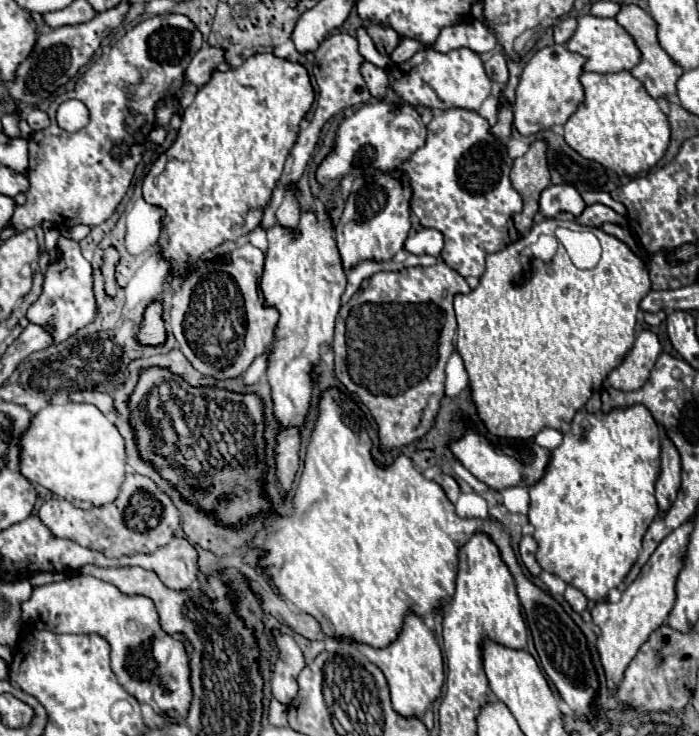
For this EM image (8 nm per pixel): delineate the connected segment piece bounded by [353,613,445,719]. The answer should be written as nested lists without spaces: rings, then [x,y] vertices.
[[[409,613],[397,641],[393,641],[385,649],[373,649],[373,647],[361,645],[361,643],[355,643],[353,647],[359,649],[371,663],[375,663],[383,671],[383,675],[387,677],[393,709],[403,717],[423,719],[425,711],[439,697],[441,687],[443,687],[443,679],[445,679],[441,649],[437,645],[435,635],[425,625],[425,621],[421,617]]]

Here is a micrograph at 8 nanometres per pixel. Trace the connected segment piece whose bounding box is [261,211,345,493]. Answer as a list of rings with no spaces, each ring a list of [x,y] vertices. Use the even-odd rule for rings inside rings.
[[[303,211],[303,219],[299,221],[299,239],[291,239],[283,227],[271,227],[267,231],[269,251],[265,255],[265,271],[261,277],[261,291],[263,291],[263,305],[275,307],[279,311],[279,321],[275,325],[271,351],[269,351],[269,365],[267,365],[267,383],[271,387],[273,399],[273,415],[279,423],[279,431],[275,435],[277,447],[275,455],[275,479],[283,493],[291,489],[295,473],[299,469],[299,445],[301,445],[301,423],[305,423],[307,411],[311,407],[313,395],[313,367],[321,361],[321,347],[331,345],[333,341],[333,327],[335,317],[341,307],[341,293],[345,291],[345,271],[341,267],[341,257],[331,233],[331,221],[319,221],[315,213]]]

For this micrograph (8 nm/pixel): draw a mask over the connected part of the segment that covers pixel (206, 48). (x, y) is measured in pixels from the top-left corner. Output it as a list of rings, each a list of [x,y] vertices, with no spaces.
[[[203,43],[203,47],[195,53],[193,61],[189,63],[189,67],[185,71],[185,79],[195,83],[197,87],[201,87],[211,79],[211,73],[217,71],[223,61],[225,61],[225,49]]]

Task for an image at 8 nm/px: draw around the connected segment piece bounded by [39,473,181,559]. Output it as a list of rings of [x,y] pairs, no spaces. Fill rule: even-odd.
[[[139,473],[127,475],[119,497],[109,505],[83,511],[73,507],[65,499],[49,499],[39,507],[39,519],[47,529],[51,529],[55,537],[75,541],[81,547],[103,553],[109,559],[131,557],[137,553],[149,555],[155,549],[167,545],[181,525],[179,511],[173,505],[171,497],[159,491],[153,479]]]

